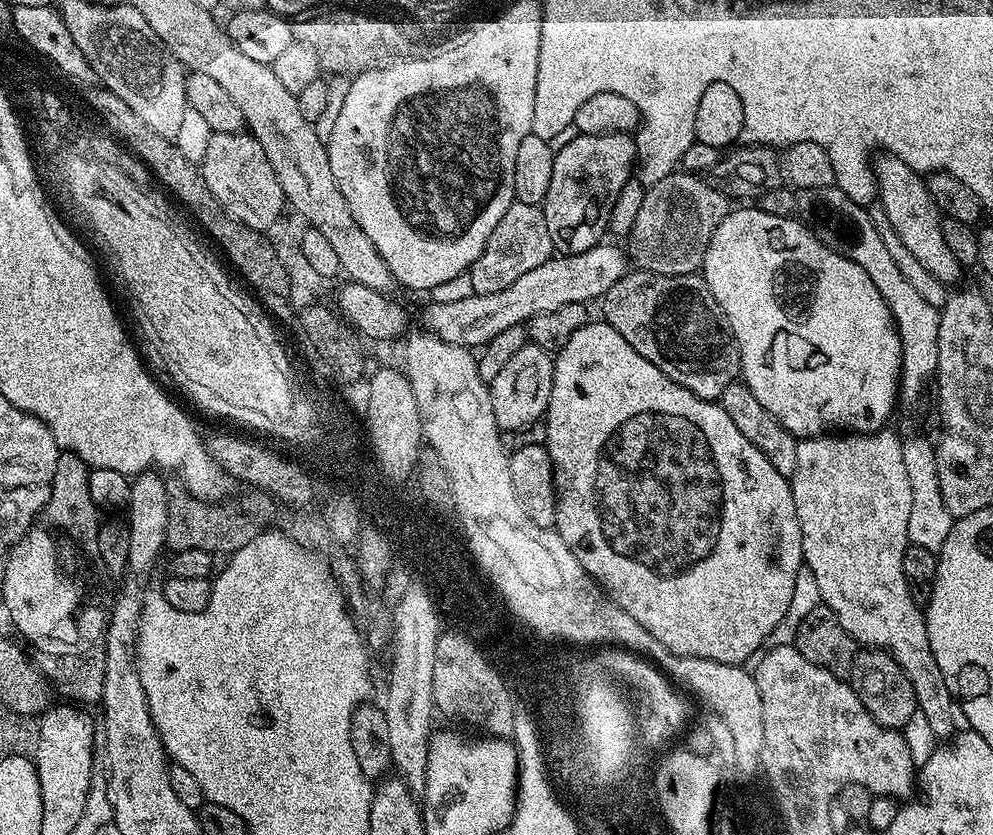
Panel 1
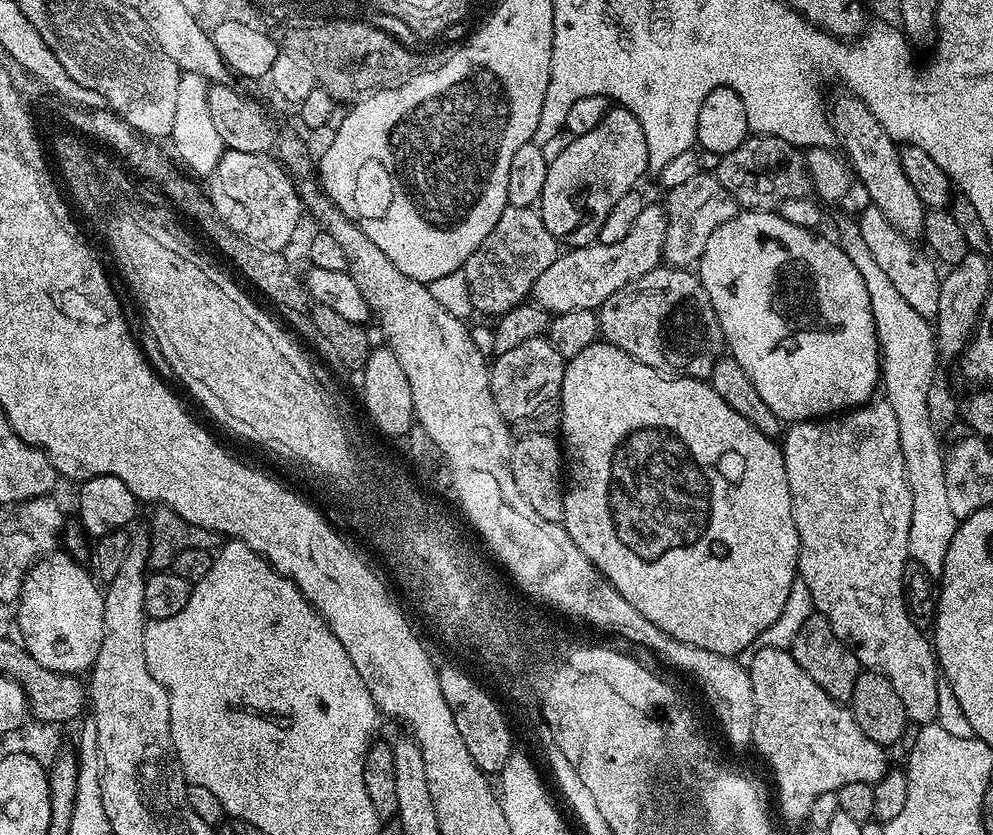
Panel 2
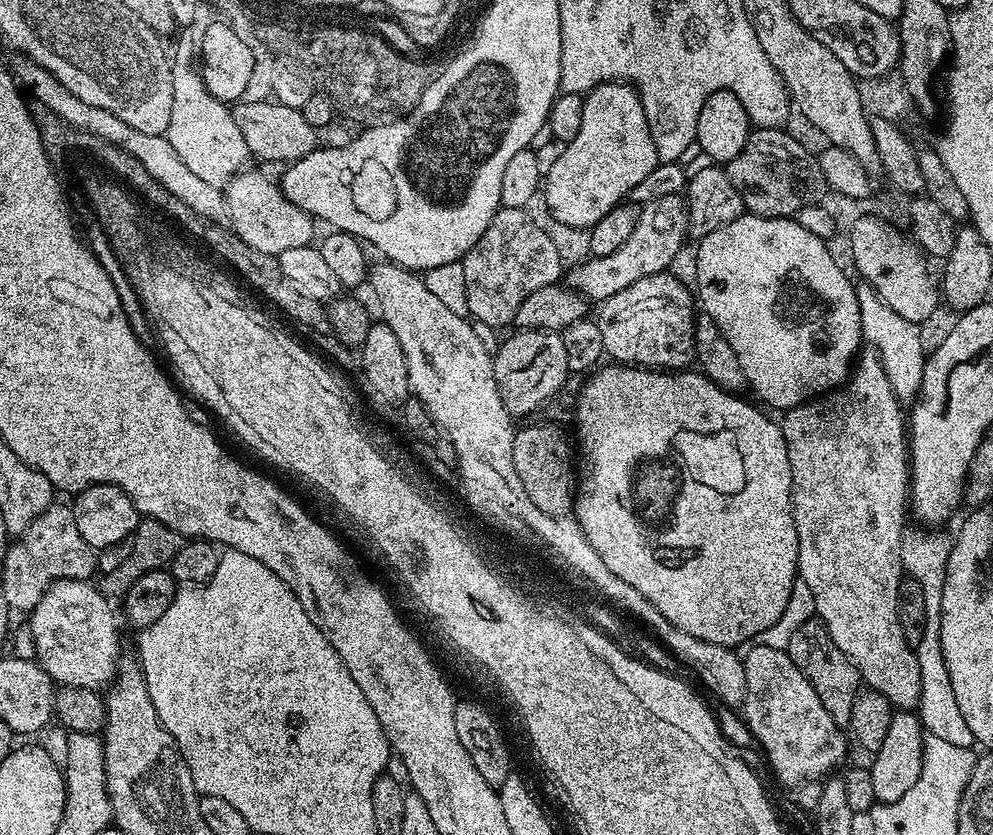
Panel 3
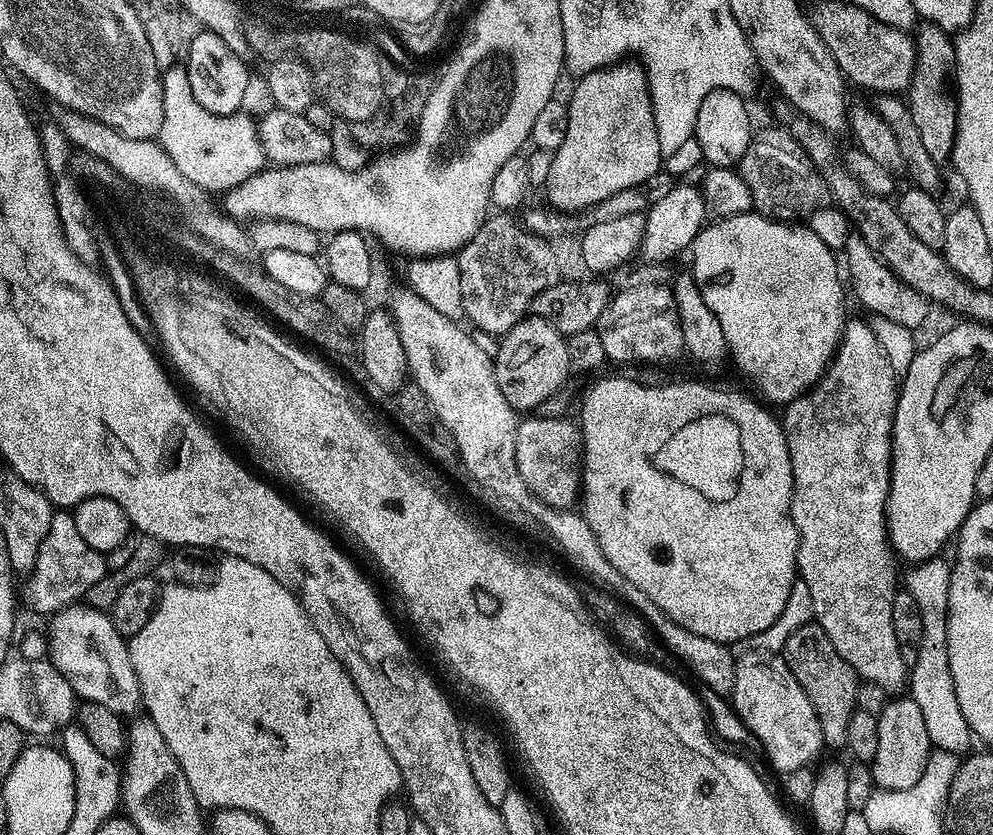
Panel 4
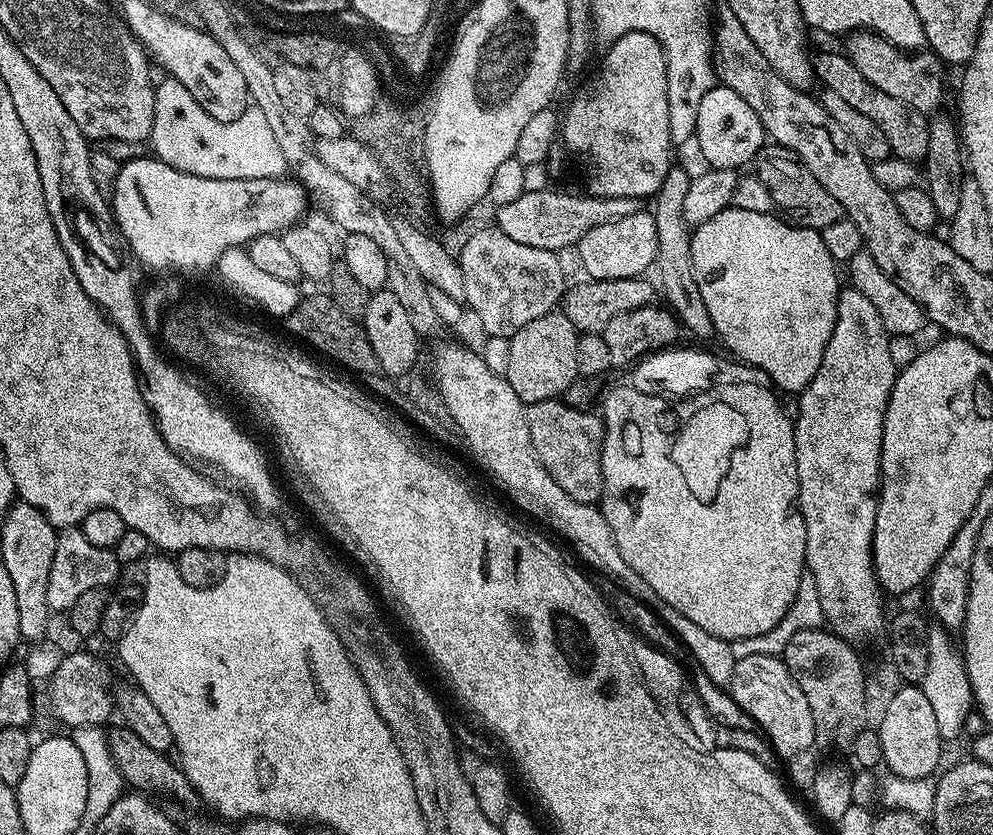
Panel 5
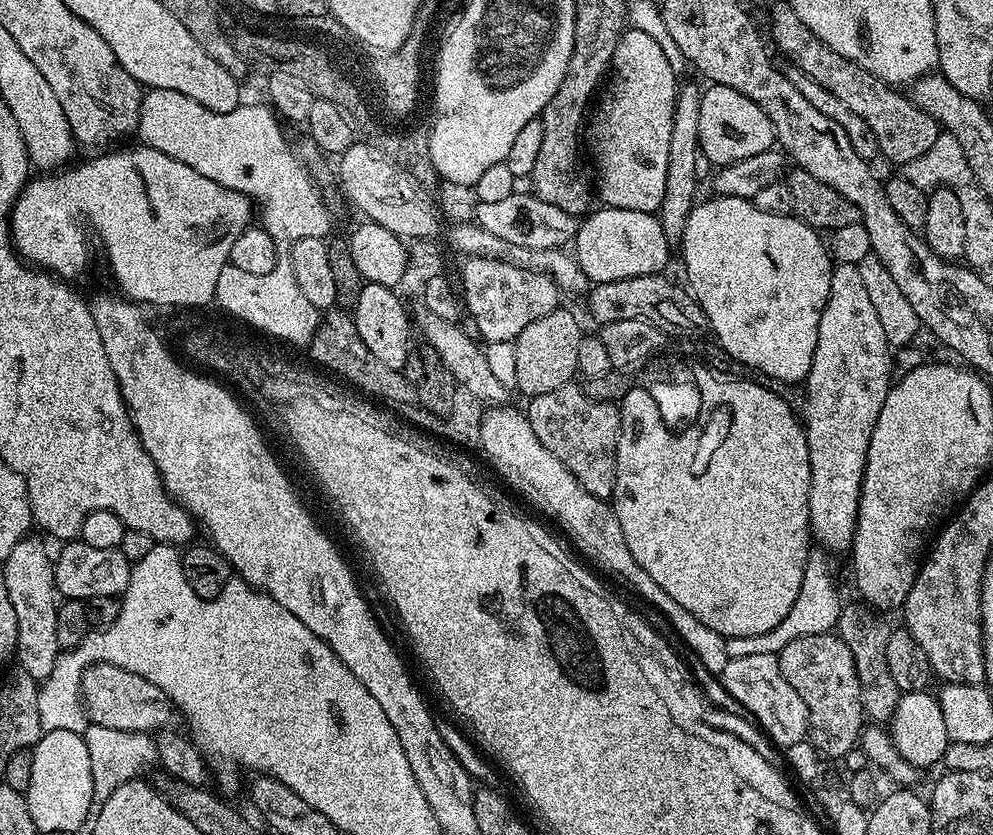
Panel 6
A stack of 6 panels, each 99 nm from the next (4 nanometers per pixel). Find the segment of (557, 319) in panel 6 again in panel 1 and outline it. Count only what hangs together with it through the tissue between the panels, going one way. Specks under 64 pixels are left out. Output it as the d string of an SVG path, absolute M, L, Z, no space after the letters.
M527 343L510 357L510 362L494 374L488 384L490 406L494 410L494 422L498 422L501 432L518 431L539 421L547 413L550 390L554 386L554 356L537 344Z

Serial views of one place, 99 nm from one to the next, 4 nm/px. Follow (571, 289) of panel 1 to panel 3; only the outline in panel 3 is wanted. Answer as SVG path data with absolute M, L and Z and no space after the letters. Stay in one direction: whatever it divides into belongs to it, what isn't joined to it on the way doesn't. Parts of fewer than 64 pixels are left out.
M680 196L654 198L640 208L638 226L634 226L634 234L630 234L630 238L626 238L626 242L622 242L622 246L618 246L614 254L589 255L588 260L574 265L569 272L567 269L567 287L580 293L589 302L602 302L618 294L618 290L634 286L638 278L650 278L659 272L668 272L671 269L672 259L679 254L684 240L688 239L687 203Z

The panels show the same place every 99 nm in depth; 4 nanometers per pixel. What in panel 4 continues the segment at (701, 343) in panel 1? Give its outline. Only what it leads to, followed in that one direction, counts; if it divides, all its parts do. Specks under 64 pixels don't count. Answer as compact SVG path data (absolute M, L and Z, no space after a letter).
M667 283L665 284L640 284L637 288L628 288L625 292L620 292L611 297L606 306L606 310L600 316L598 331L602 338L602 347L605 348L608 360L614 362L617 360L620 364L648 364L651 360L672 360L676 355L684 352L684 339L682 338L682 326L678 322L678 310L676 305L672 303L672 289Z

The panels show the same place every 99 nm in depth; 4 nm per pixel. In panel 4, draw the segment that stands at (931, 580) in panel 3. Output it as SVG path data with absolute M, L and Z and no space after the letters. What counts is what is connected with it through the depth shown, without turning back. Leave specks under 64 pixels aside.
M933 558L923 564L913 564L907 570L909 572L902 576L903 587L914 594L914 602L918 602L918 610L922 613L922 642L918 646L918 658L910 665L910 695L922 709L926 734L930 734L933 749L964 754L974 744L974 737L966 722L966 714L962 714L962 706L958 706L958 694L954 694L954 678L950 674L948 603L952 564L944 558Z

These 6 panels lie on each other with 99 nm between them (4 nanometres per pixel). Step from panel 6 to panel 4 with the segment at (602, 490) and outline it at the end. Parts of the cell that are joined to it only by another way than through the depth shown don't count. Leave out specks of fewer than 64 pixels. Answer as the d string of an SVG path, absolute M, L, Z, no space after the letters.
M528 414L516 426L516 461L520 467L520 477L528 484L529 490L537 500L555 508L571 509L572 504L581 499L582 477L584 475L584 433L579 423L572 418L542 418Z

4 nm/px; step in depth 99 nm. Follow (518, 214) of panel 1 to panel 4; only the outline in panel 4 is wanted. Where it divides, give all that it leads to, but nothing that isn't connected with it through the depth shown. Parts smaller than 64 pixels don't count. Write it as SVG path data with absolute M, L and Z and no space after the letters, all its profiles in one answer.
M508 214L489 215L488 219L481 223L478 234L474 234L474 238L470 238L470 242L466 242L466 246L461 248L456 256L458 274L462 278L464 316L472 319L473 329L489 332L497 338L529 315L534 298L538 298L542 290L559 284L562 279L560 260L556 257L555 250L548 245L551 243L545 237L529 232L523 223L516 221L515 224L512 218Z

